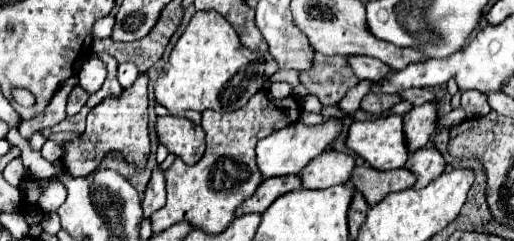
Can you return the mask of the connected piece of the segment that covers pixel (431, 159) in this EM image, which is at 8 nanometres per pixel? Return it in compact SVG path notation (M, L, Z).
M427 146L427 148L413 152L409 156L409 160L405 162L405 168L409 168L409 172L413 172L417 176L417 182L413 188L419 190L443 174L445 160L435 146Z

